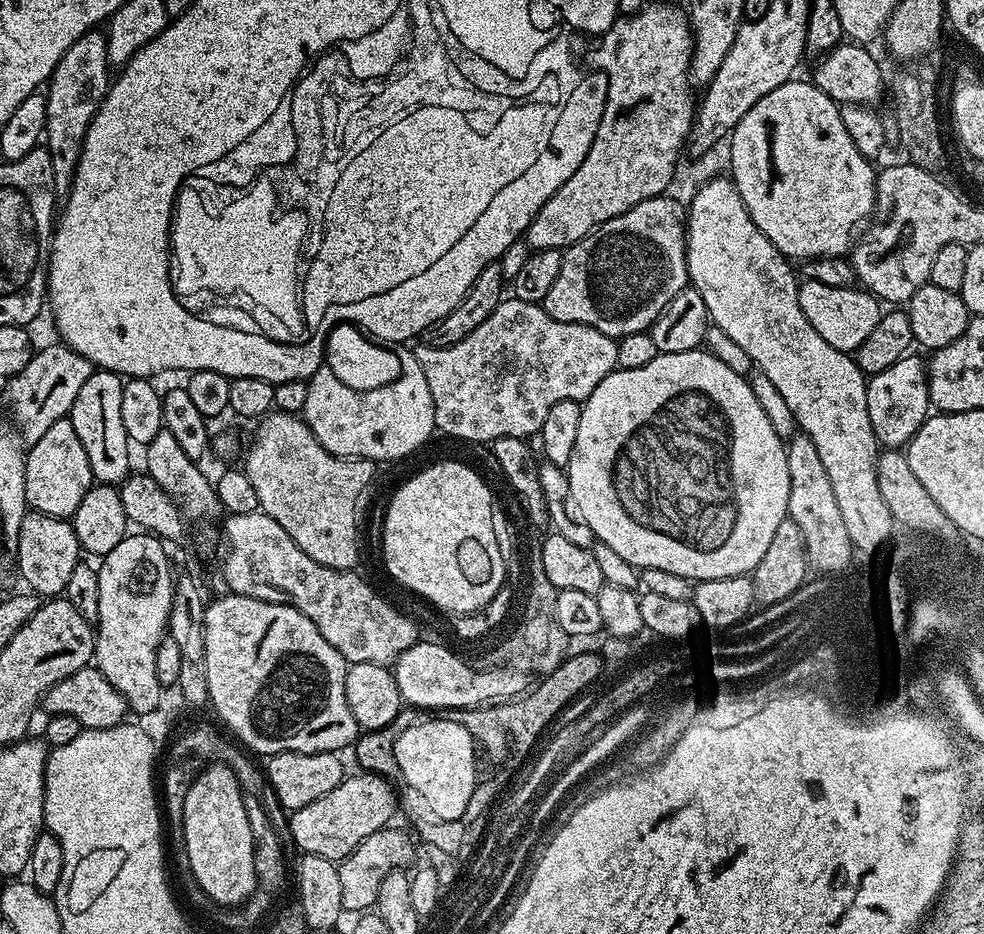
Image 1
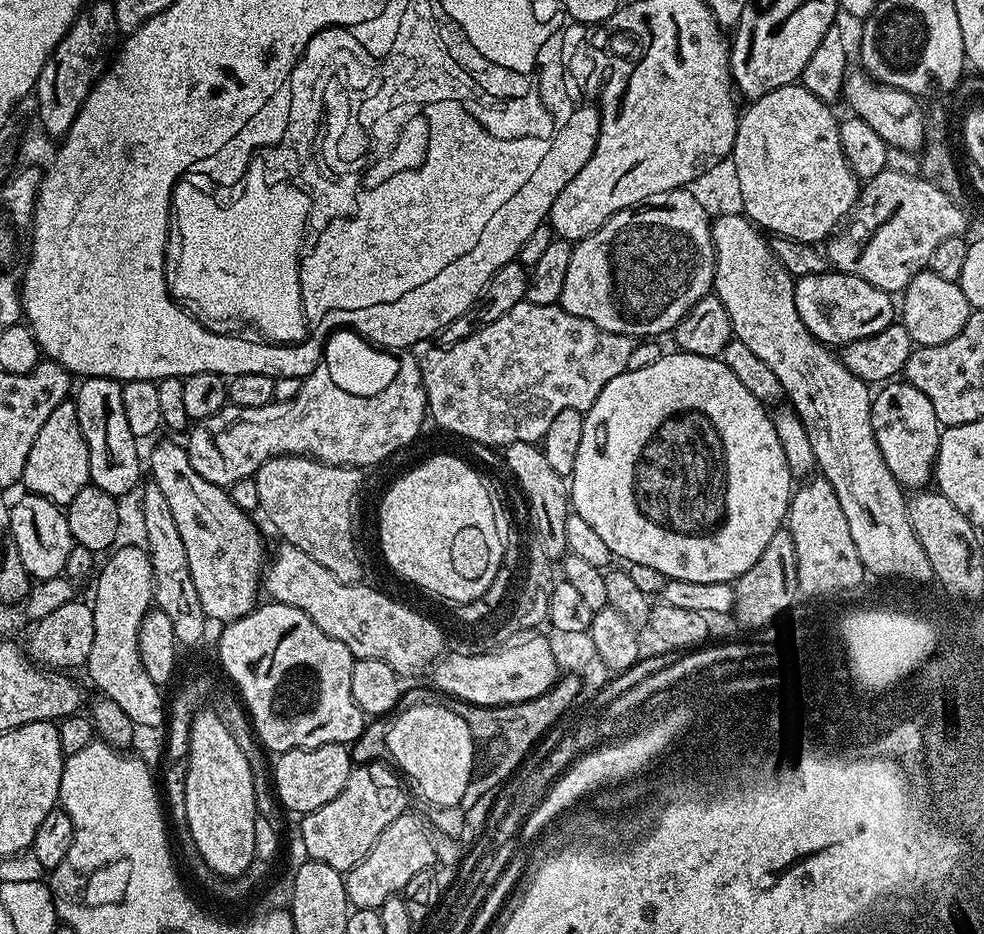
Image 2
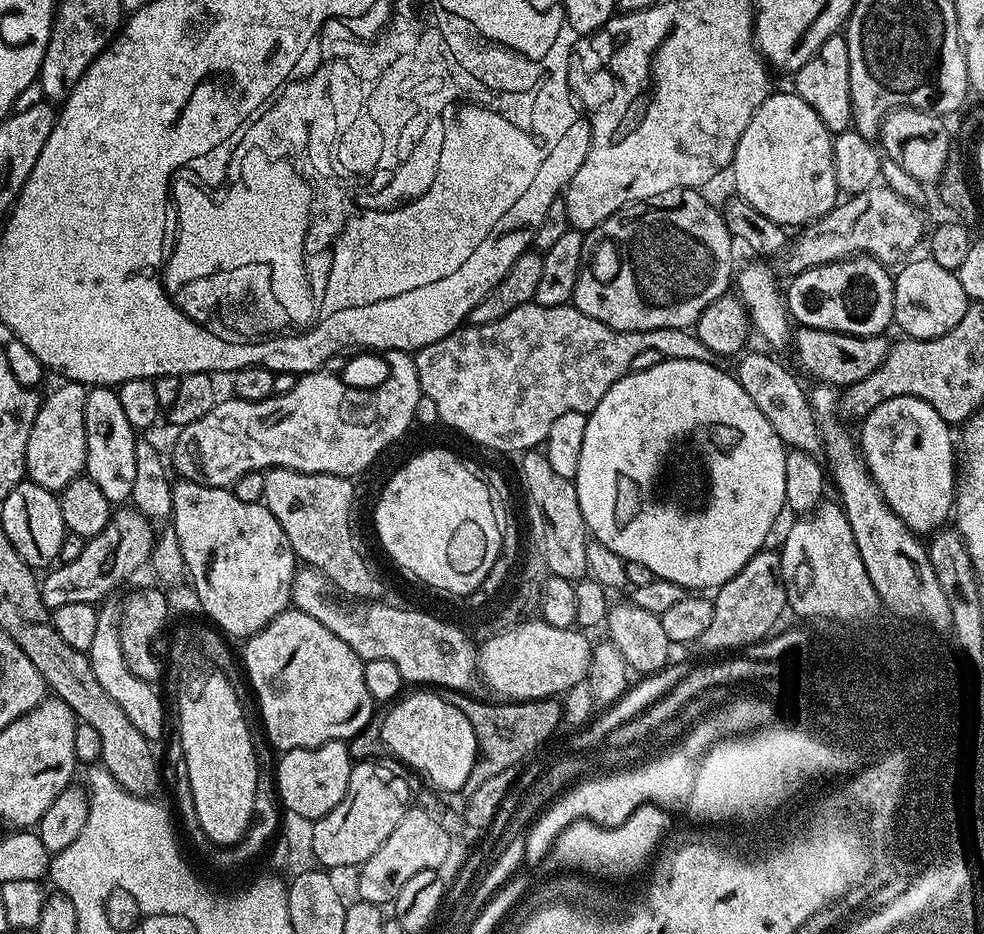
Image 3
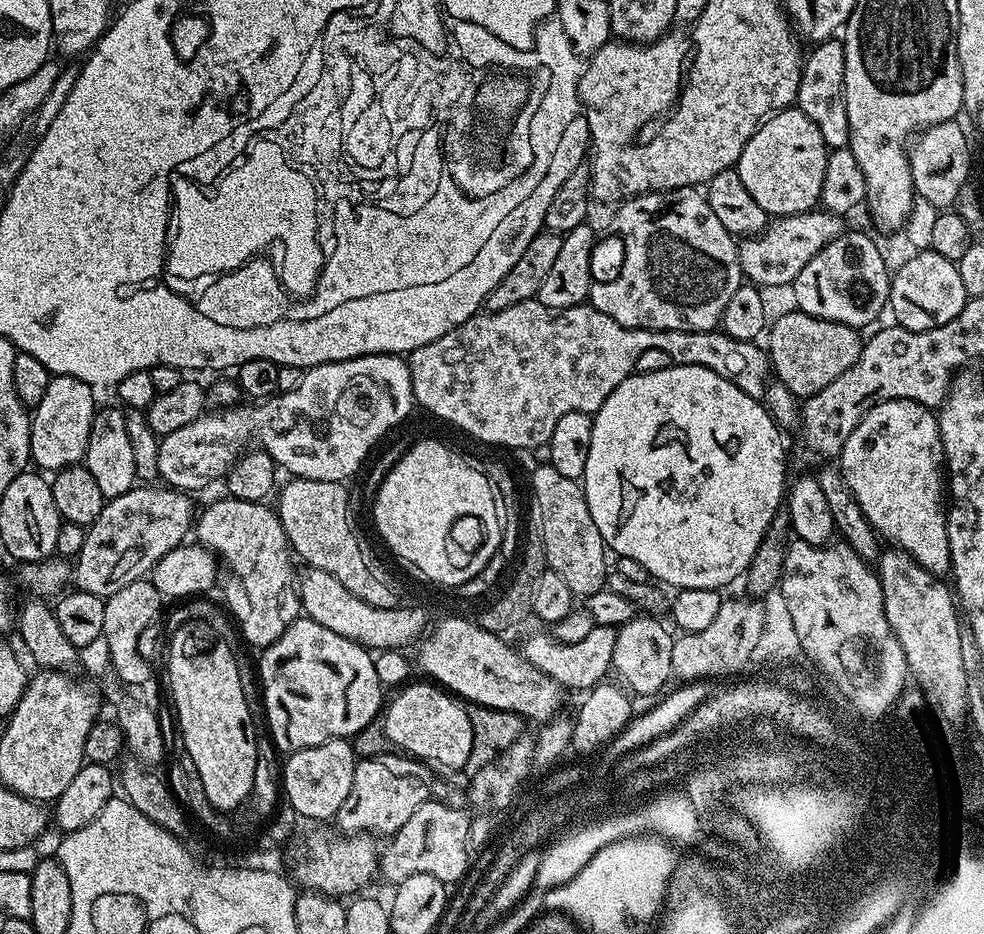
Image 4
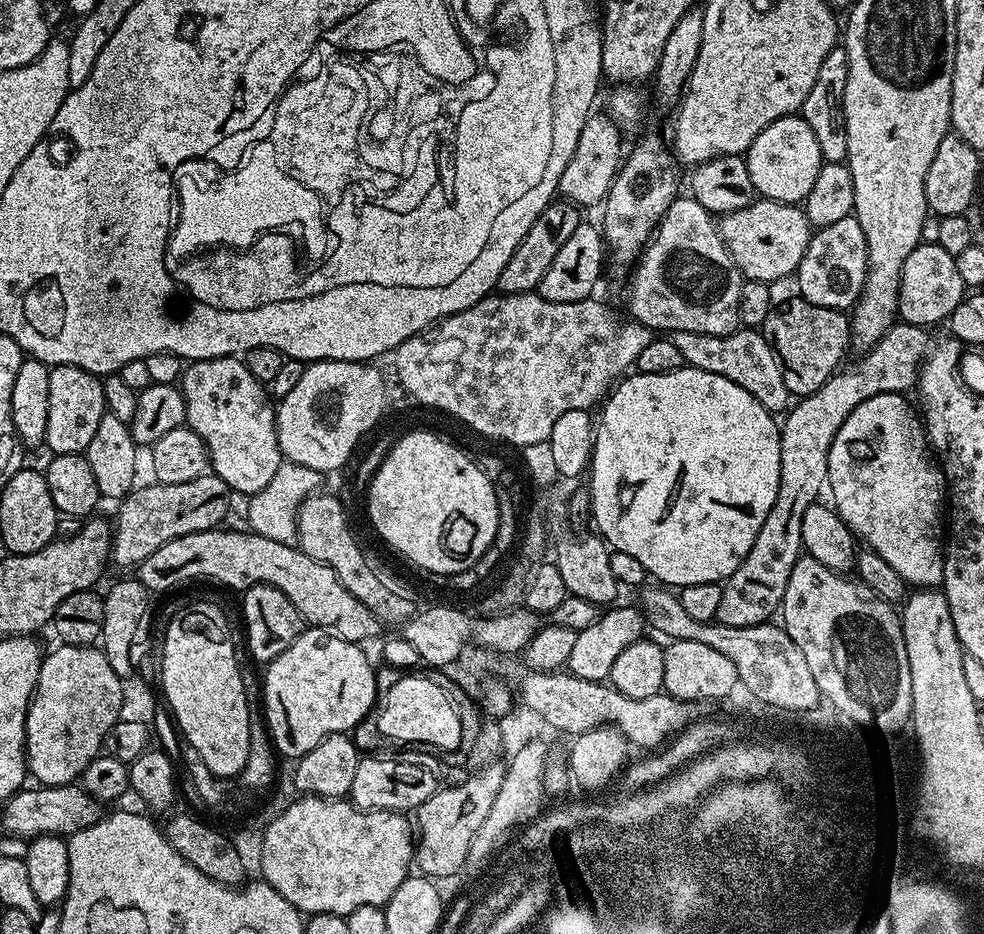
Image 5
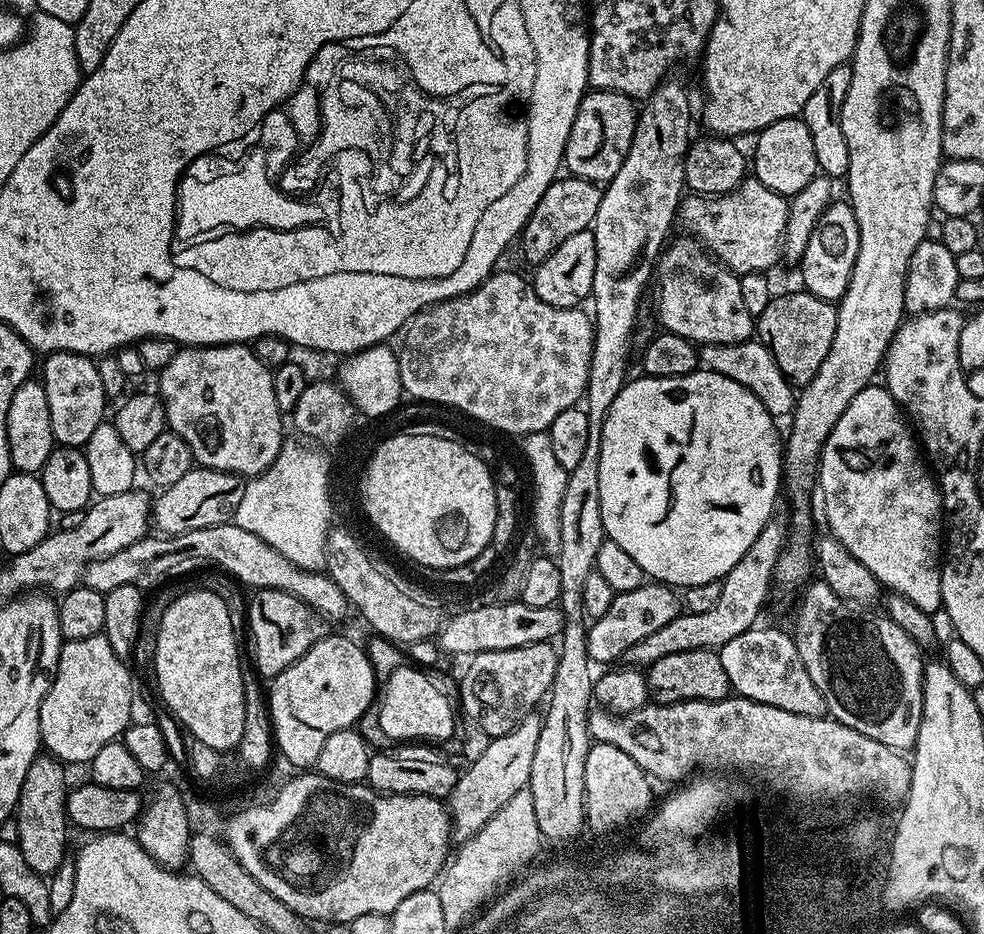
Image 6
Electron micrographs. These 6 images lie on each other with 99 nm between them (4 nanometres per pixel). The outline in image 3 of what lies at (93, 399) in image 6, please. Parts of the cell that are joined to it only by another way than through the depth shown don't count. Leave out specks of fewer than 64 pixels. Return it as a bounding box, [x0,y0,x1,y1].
[26,382,89,494]

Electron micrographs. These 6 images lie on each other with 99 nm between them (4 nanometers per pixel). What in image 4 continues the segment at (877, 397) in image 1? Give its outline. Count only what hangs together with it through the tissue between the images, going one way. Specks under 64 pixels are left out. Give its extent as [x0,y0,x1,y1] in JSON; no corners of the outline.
[838,400,951,577]

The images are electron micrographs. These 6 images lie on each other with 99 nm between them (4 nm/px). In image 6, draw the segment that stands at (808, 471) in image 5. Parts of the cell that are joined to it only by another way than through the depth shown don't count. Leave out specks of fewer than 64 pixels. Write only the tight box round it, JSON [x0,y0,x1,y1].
[622,514,790,670]

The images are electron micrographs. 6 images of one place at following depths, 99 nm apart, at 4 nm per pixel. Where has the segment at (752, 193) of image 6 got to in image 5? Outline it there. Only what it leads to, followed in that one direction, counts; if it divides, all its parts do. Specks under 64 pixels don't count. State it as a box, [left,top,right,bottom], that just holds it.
[718,198,814,285]

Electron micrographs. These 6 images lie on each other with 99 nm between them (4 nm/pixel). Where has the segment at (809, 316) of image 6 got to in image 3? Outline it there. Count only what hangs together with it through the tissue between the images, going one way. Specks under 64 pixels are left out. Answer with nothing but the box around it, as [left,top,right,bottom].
[790,327,890,386]

